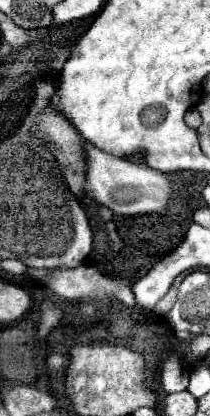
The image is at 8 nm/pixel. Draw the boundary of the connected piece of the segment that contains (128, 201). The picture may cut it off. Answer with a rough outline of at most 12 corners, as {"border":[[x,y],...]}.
{"border":[[83,144],[87,192],[119,216],[165,210],[165,174]]}

